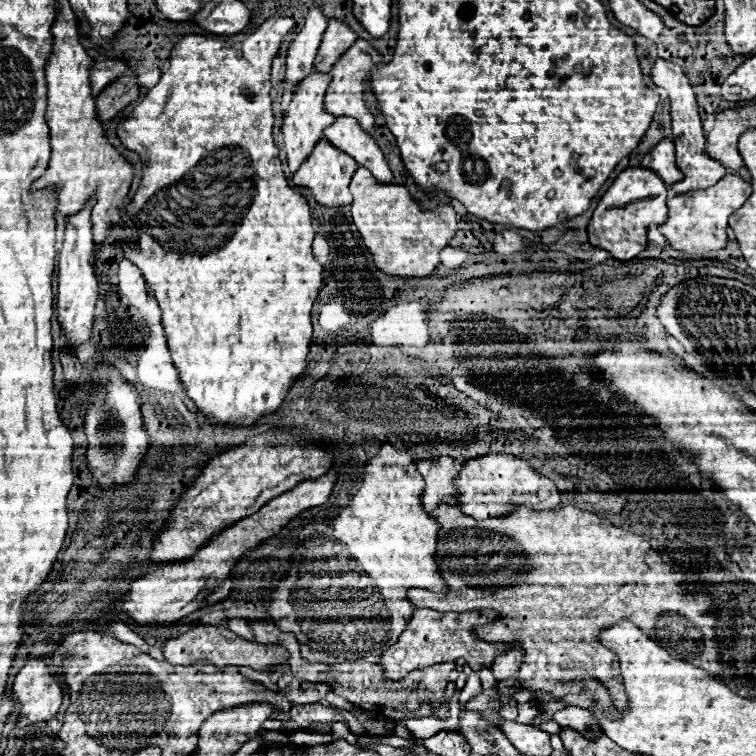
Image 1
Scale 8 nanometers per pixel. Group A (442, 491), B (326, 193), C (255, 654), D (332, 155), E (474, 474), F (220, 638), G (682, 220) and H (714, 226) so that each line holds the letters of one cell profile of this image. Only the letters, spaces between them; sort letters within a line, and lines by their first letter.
A
B D
C F
E
G H

